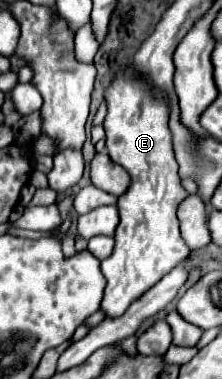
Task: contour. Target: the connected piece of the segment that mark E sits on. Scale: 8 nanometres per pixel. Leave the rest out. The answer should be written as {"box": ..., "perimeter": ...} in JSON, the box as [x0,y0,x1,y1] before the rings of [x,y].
{"box":[101,72,191,318],"perimeter":[[[121,72],[107,88],[105,100],[109,108],[103,122],[107,154],[131,176],[129,190],[117,202],[121,222],[115,230],[115,250],[101,264],[103,276],[107,278],[101,310],[105,318],[119,318],[135,298],[141,298],[145,290],[153,288],[181,258],[187,258],[191,250],[179,234],[179,220],[175,216],[187,192],[181,188],[177,174],[179,166],[167,128],[169,110],[163,98],[143,78],[125,76],[125,72]]]}

